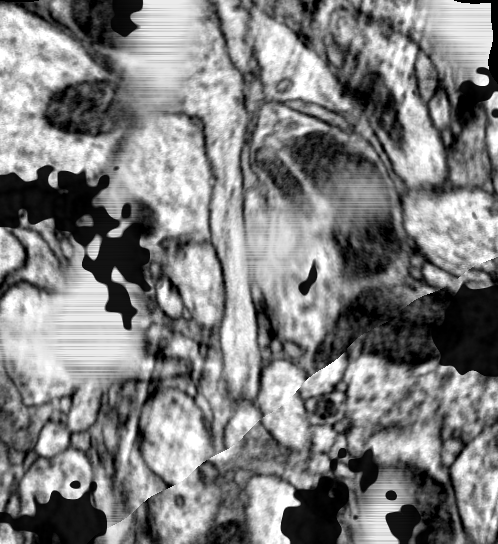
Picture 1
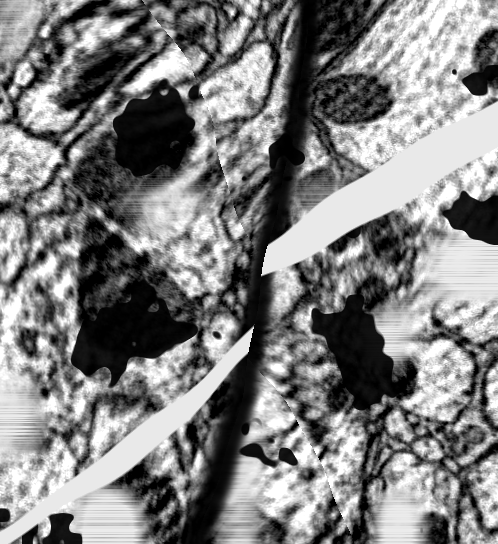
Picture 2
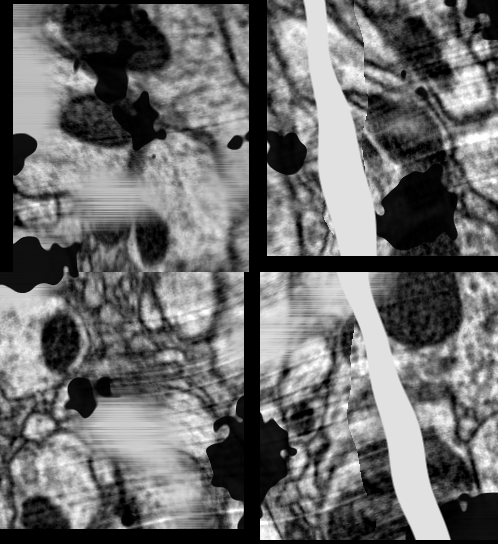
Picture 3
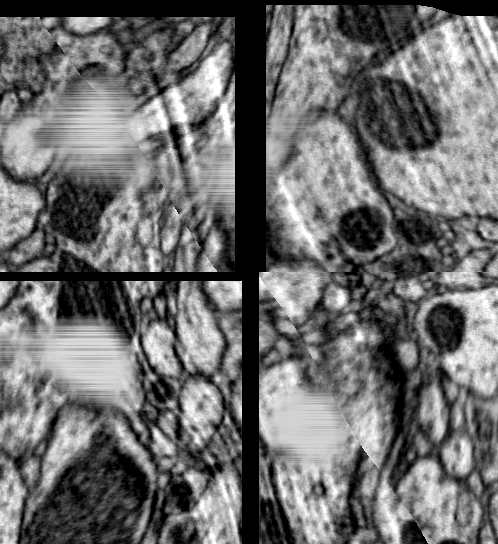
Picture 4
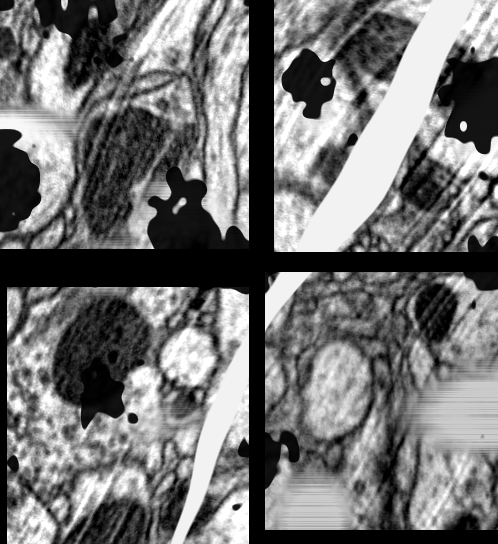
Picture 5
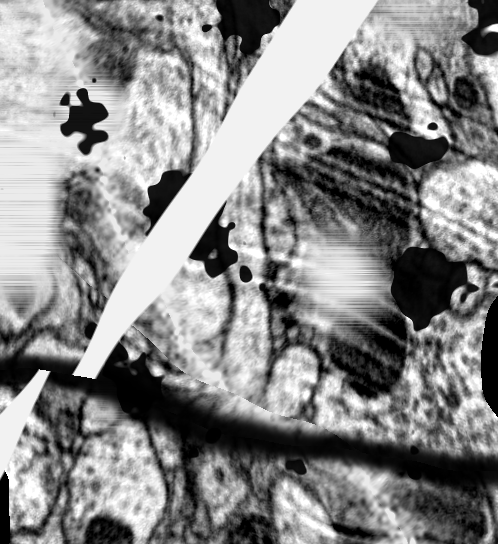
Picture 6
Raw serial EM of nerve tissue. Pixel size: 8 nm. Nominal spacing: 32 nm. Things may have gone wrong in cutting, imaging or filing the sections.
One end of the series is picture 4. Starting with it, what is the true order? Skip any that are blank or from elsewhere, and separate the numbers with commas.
4, 2, 3, 1, 5, 6

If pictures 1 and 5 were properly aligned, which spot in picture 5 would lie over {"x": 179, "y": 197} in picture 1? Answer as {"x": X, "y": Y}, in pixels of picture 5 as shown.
{"x": 288, "y": 140}

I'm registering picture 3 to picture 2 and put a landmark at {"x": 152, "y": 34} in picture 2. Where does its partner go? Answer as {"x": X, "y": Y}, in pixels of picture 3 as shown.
{"x": 394, "y": 20}

